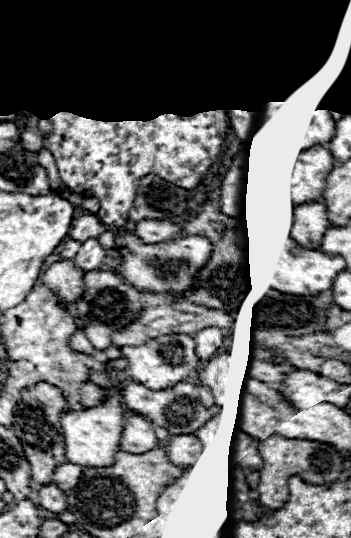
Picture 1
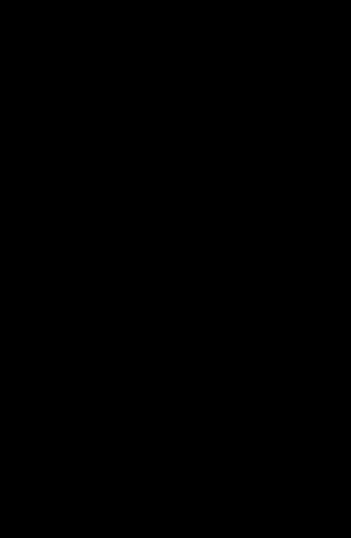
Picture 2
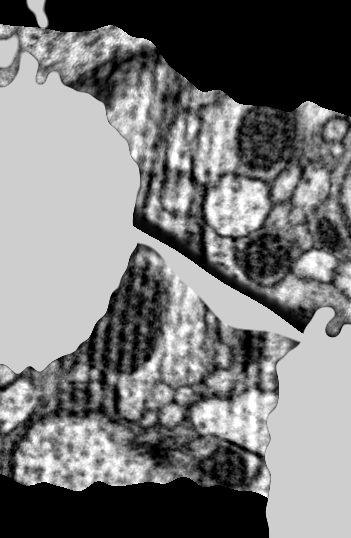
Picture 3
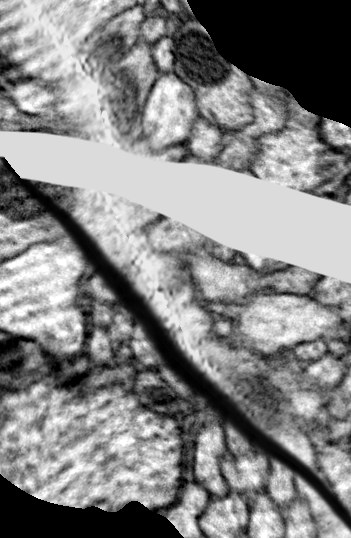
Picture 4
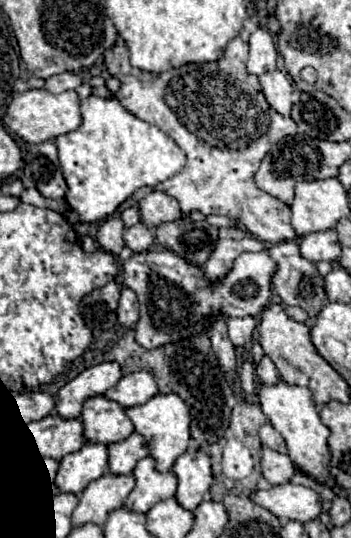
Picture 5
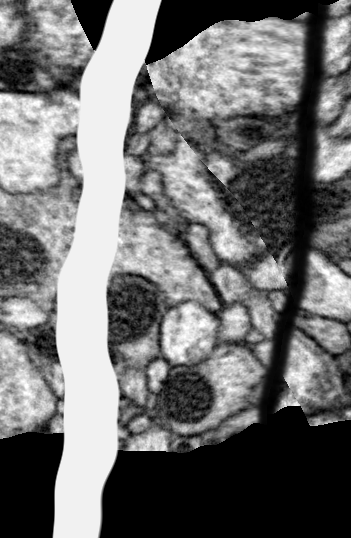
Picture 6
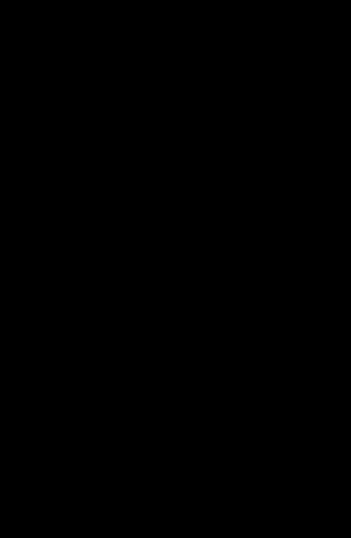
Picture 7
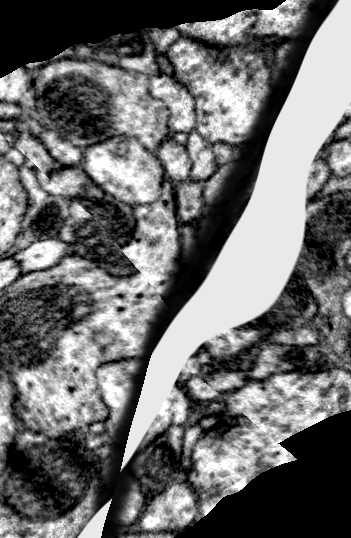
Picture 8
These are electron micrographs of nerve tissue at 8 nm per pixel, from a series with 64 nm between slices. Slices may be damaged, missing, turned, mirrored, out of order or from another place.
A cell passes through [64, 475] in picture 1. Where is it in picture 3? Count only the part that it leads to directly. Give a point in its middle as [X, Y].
[284, 186]

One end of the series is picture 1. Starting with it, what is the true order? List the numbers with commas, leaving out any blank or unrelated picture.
1, 5, 4, 6, 8, 3

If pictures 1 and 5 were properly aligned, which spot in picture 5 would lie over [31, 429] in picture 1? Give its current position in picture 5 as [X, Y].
[307, 152]

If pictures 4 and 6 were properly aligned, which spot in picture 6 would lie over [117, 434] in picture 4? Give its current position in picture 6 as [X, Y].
[215, 83]

